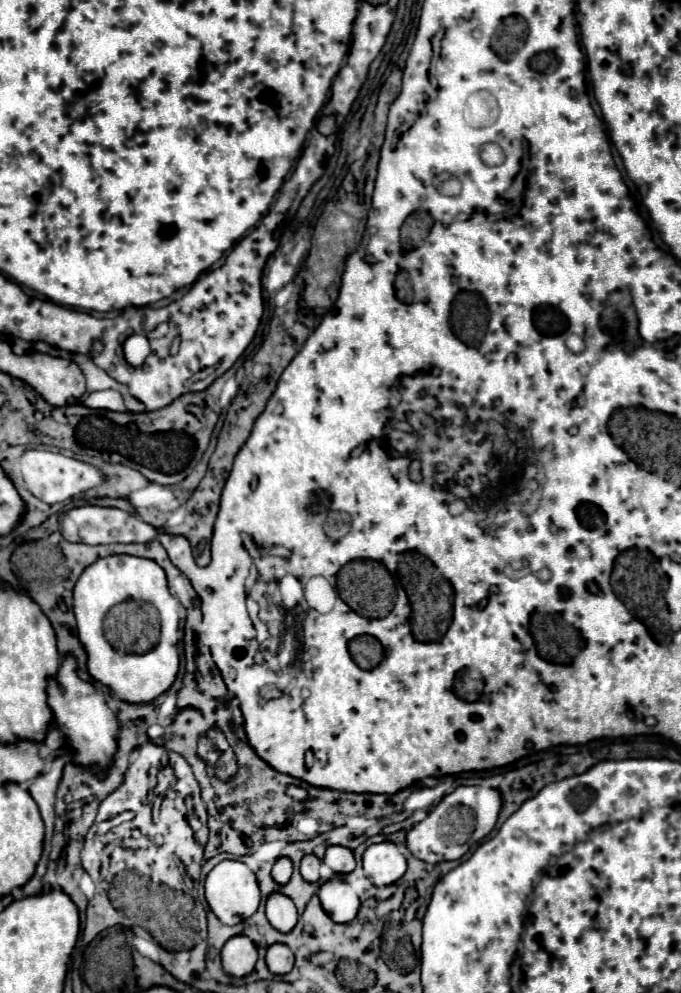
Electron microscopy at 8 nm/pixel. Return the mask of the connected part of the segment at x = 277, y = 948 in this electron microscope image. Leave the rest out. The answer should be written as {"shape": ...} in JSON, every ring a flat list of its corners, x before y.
{"shape":[[272,944,266,952,266,964,272,974,288,974,294,966,294,954,284,944]]}

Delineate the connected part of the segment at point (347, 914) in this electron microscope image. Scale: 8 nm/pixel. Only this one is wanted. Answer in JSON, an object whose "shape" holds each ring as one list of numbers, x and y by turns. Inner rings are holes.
{"shape":[[338,878,328,880,324,886,320,886,318,898,322,902,324,912,338,924,346,924,354,920,360,908,360,900,352,890,352,886]]}

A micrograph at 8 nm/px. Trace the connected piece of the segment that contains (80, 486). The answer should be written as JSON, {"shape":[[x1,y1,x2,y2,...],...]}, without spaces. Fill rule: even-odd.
{"shape":[[26,450,20,456,20,466,22,466,22,478,28,486,28,490,36,498,40,498,48,504,66,502,72,496,78,496,78,494,82,494,90,488,96,488,96,486,100,486,108,480,108,476,102,470,98,470,94,466,88,466,88,462,68,458,60,452,50,452,50,450]]}

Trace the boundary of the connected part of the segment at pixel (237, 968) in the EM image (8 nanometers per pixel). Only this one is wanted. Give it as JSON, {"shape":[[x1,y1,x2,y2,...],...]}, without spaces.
{"shape":[[244,934,230,938,222,948,222,966,224,972,232,976,248,976,254,970,258,952,252,940,248,940]]}

